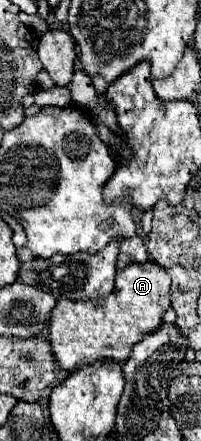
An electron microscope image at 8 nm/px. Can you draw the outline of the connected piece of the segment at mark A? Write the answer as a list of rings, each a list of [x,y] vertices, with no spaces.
[[[131,263],[129,267],[117,271],[115,289],[109,297],[99,301],[69,301],[59,299],[51,311],[49,321],[49,341],[51,351],[65,371],[75,371],[83,365],[93,365],[95,361],[115,361],[125,363],[129,351],[135,343],[143,339],[149,331],[155,331],[163,323],[163,315],[171,305],[171,279],[157,263]]]

